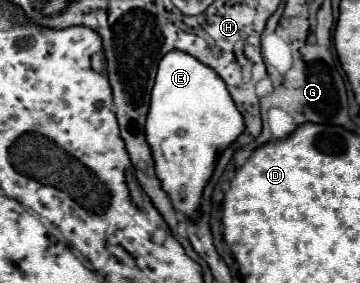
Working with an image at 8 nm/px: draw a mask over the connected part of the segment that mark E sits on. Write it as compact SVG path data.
M171 51L159 61L145 137L155 161L155 173L175 211L187 219L199 217L203 189L213 175L217 155L243 131L243 117L237 111L223 79L211 67L183 51Z

